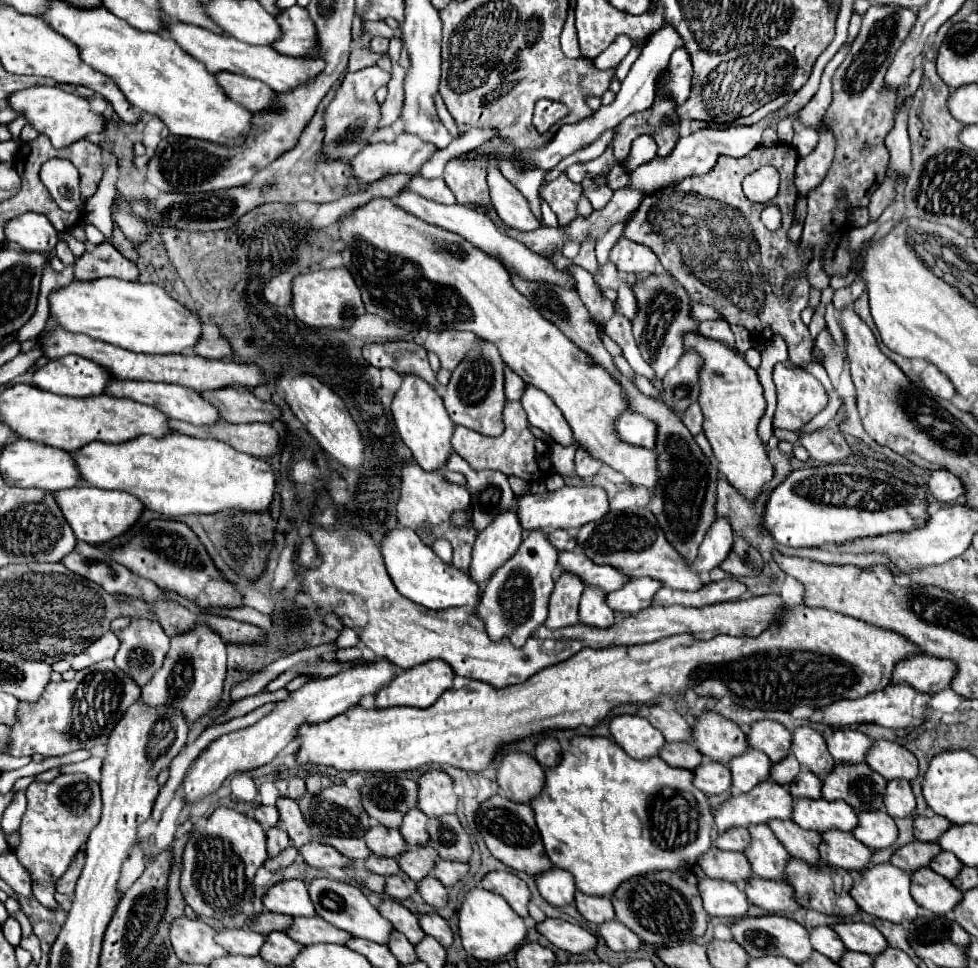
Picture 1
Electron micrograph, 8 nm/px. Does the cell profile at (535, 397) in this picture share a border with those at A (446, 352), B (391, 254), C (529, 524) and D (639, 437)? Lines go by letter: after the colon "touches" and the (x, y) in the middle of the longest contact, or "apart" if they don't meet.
A: apart
B: touches (556, 406)
C: apart
D: apart

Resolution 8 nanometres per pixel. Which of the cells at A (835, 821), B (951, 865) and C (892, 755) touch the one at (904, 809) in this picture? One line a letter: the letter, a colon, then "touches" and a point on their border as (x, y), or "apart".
A: apart
B: apart
C: touches (900, 778)

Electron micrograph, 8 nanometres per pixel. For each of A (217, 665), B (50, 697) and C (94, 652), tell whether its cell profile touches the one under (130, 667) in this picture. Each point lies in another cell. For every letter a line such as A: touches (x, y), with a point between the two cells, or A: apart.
A: touches (161, 666)
B: touches (126, 674)
C: touches (119, 644)

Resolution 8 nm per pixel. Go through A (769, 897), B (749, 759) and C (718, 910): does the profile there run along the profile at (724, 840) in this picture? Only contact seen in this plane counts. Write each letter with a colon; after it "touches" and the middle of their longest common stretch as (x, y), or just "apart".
A: apart
B: apart
C: apart

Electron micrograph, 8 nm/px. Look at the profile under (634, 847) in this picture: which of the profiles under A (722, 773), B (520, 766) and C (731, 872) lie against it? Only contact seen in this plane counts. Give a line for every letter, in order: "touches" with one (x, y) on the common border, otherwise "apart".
A: touches (696, 787)
B: touches (542, 789)
C: touches (703, 854)

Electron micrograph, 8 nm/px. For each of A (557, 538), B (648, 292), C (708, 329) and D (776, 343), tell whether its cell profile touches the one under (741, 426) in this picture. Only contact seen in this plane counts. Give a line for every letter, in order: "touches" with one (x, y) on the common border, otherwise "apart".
A: apart
B: touches (683, 336)
C: touches (714, 338)
D: touches (761, 384)

